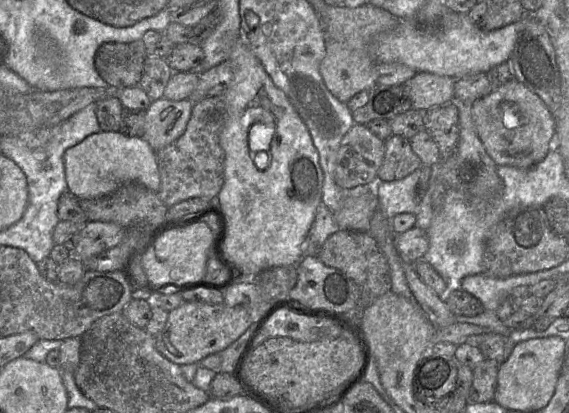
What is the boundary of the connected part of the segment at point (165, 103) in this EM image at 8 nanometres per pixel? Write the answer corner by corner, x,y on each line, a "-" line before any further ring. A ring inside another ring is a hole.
164,98
152,101
146,110
146,140
154,151
177,140
185,131
193,104
190,100
172,101

